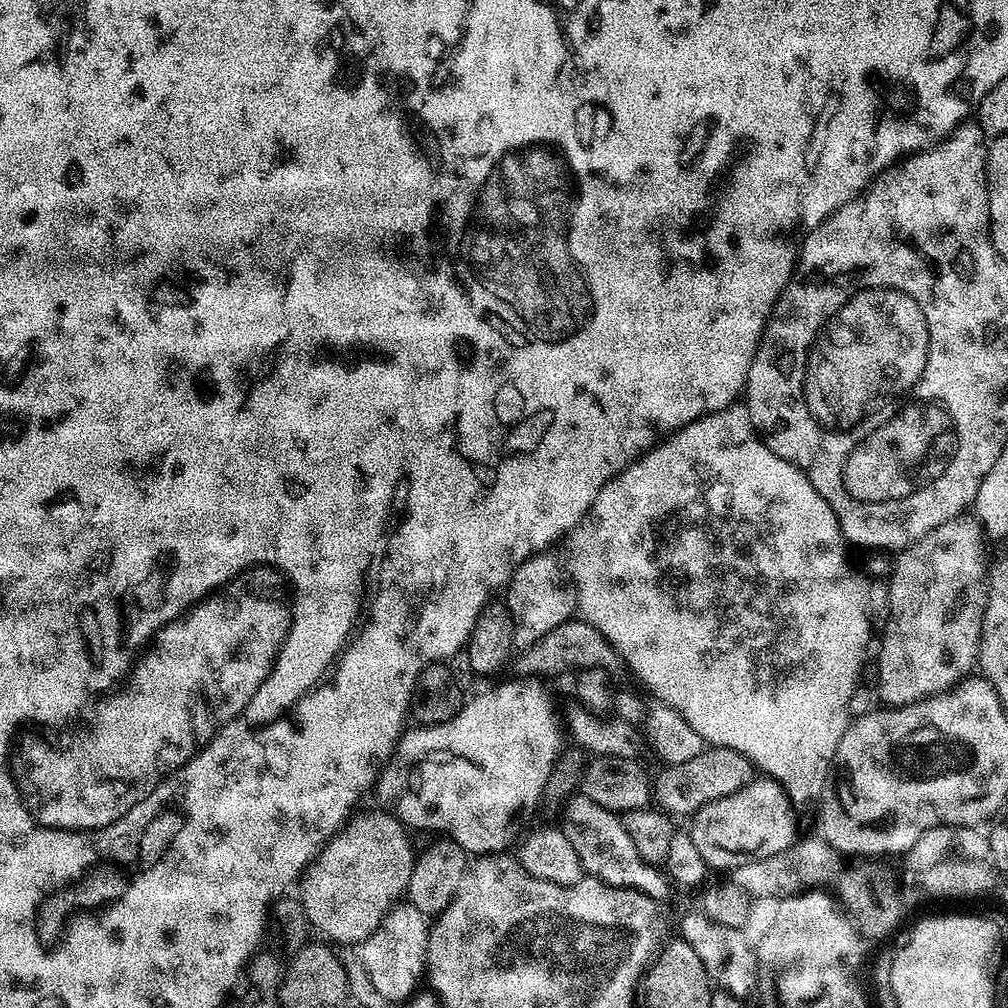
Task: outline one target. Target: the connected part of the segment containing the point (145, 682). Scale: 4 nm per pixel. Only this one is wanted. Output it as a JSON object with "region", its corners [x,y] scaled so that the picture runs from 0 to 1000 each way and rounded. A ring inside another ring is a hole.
{"region":[[[248,563],[245,567],[235,571],[221,585],[203,592],[179,614],[171,616],[164,623],[159,623],[151,632],[142,650],[134,656],[133,668],[129,673],[131,677],[127,683],[120,682],[118,685],[104,689],[98,695],[96,706],[100,718],[97,720],[97,728],[93,728],[93,736],[89,736],[89,740],[54,743],[50,738],[37,739],[35,733],[28,732],[21,742],[19,739],[15,743],[10,754],[10,761],[24,801],[29,801],[31,806],[41,809],[41,818],[63,816],[65,819],[69,819],[88,813],[100,817],[105,812],[119,810],[126,797],[131,795],[129,786],[123,783],[129,774],[129,769],[133,773],[139,774],[138,776],[141,776],[142,780],[151,779],[153,774],[157,774],[159,770],[163,770],[163,766],[167,766],[167,762],[179,758],[179,754],[183,754],[183,750],[187,750],[187,746],[190,746],[190,742],[195,742],[199,736],[206,734],[206,730],[210,730],[210,726],[214,726],[214,718],[222,718],[222,714],[226,714],[226,710],[230,710],[230,706],[234,706],[238,710],[238,698],[242,698],[242,694],[246,694],[246,690],[252,690],[250,683],[254,683],[254,679],[258,679],[258,675],[262,675],[262,667],[268,667],[266,666],[266,655],[270,655],[270,647],[274,647],[274,639],[278,639],[278,631],[282,631],[282,619],[286,619],[286,602],[288,602],[288,598],[278,591],[278,575],[274,575],[274,571],[270,571],[270,567],[253,567],[251,563]]]}

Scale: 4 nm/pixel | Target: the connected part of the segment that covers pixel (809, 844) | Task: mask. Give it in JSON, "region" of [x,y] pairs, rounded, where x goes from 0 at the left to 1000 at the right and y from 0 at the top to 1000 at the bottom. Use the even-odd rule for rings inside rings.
{"region":[[[806,827],[806,829],[800,830],[799,833],[797,831],[791,832],[784,840],[772,847],[764,847],[764,851],[752,851],[734,858],[733,861],[729,862],[728,873],[729,876],[735,877],[742,884],[743,890],[746,891],[755,889],[756,892],[762,893],[765,889],[770,889],[769,891],[788,889],[791,885],[804,883],[814,878],[812,876],[820,871],[821,860],[824,859],[825,852],[827,852],[825,841],[822,840],[819,834],[813,832],[813,828]]]}

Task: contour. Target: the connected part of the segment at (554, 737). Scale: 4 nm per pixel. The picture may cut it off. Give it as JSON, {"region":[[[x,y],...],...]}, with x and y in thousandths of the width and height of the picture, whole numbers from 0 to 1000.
{"region":[[[511,673],[512,675],[504,675],[501,679],[496,679],[493,683],[484,683],[481,687],[476,687],[472,691],[461,693],[459,700],[456,702],[456,706],[454,708],[450,708],[450,712],[446,712],[446,716],[440,716],[438,718],[423,718],[420,720],[409,720],[402,725],[401,729],[397,731],[397,735],[394,736],[392,744],[389,745],[389,750],[385,754],[385,757],[381,759],[377,764],[377,768],[375,771],[375,786],[377,782],[377,790],[381,794],[386,794],[389,799],[387,799],[388,805],[395,811],[398,815],[400,815],[406,822],[414,823],[425,823],[432,827],[439,827],[441,830],[447,831],[454,839],[458,839],[458,843],[467,847],[469,850],[475,851],[477,849],[486,849],[489,847],[500,847],[505,844],[504,840],[507,839],[508,836],[511,838],[513,836],[514,830],[521,824],[520,816],[523,815],[524,813],[527,812],[528,809],[531,808],[532,804],[537,801],[537,794],[539,792],[539,785],[542,781],[543,773],[546,772],[547,765],[550,764],[550,760],[552,758],[552,754],[555,753],[558,738],[556,738],[556,720],[558,724],[558,718],[552,715],[552,702],[548,699],[548,690],[544,688],[544,683],[539,674],[536,673]]]}

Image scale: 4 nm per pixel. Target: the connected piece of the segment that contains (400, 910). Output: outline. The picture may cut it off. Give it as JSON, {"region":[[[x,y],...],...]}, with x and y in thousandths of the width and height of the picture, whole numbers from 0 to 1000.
{"region":[[[398,895],[385,905],[375,923],[371,923],[371,927],[367,927],[367,931],[363,931],[360,937],[356,938],[355,945],[363,966],[379,989],[401,994],[418,979],[425,954],[426,920],[426,910],[421,909],[419,903],[404,895]]]}

